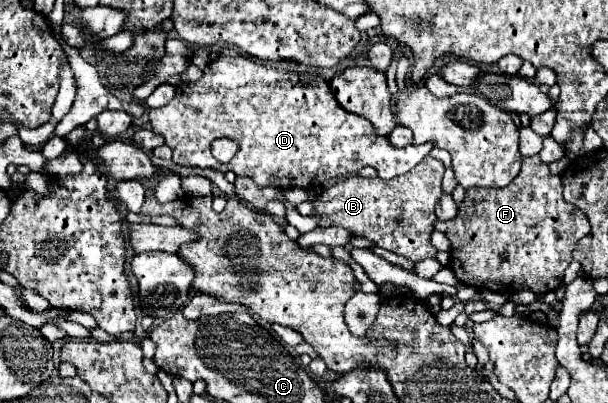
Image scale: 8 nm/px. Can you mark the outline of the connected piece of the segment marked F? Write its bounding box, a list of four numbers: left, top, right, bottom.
[433,157,589,295]

